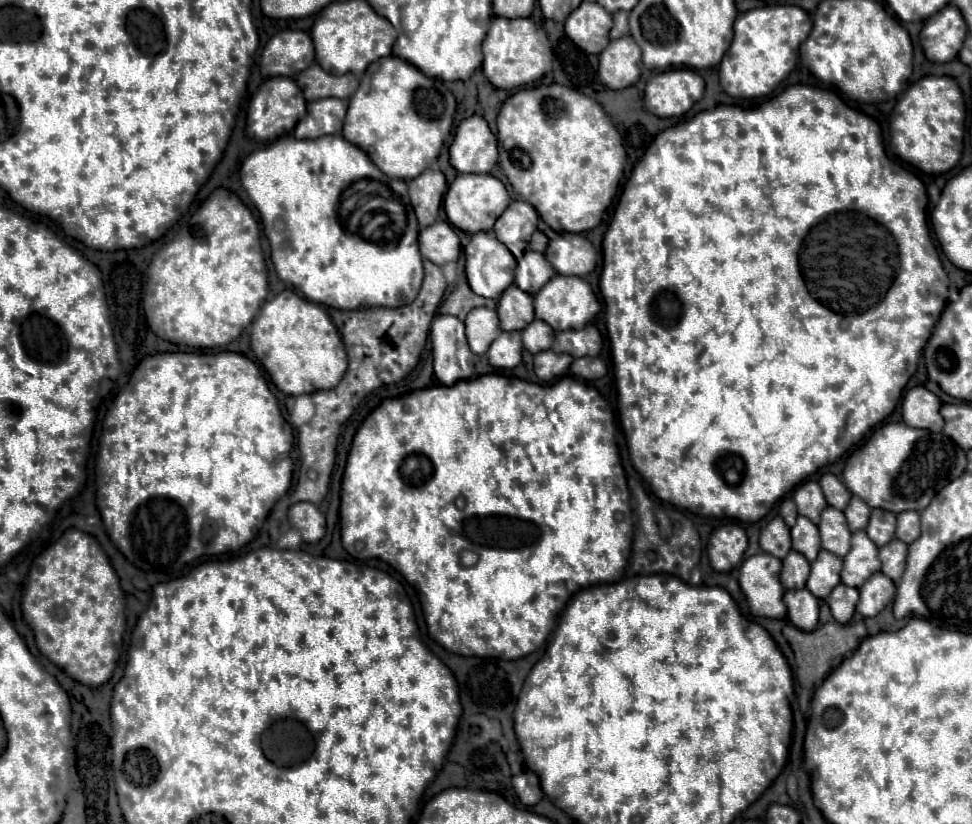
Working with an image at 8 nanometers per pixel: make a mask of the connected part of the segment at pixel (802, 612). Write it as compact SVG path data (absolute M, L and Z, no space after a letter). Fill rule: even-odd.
M809 589L785 591L787 615L793 625L803 631L813 631L819 621L819 599Z

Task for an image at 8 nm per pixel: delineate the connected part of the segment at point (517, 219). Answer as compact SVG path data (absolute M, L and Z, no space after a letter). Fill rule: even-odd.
M513 201L495 223L497 239L515 255L523 257L533 231L537 229L539 215L525 201Z

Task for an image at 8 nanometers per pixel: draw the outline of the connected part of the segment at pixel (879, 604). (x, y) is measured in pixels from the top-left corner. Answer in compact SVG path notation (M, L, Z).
M883 573L871 575L859 589L861 597L857 603L857 611L863 617L875 617L895 597L895 589L897 589L895 583L887 575Z

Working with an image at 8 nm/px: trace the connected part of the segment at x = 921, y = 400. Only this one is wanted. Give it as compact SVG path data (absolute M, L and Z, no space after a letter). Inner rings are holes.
M923 385L913 387L903 397L903 421L911 427L931 429L933 433L941 433L945 425L939 413L941 405L943 405L941 399Z

